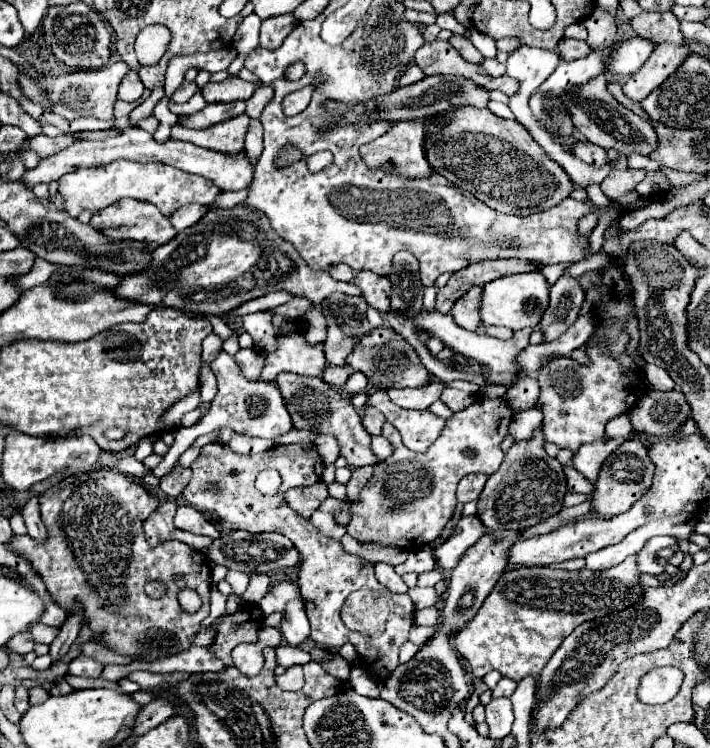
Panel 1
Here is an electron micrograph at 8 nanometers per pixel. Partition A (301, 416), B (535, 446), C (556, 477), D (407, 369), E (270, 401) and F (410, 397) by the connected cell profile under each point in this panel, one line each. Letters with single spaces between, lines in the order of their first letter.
A
B C
D
E
F

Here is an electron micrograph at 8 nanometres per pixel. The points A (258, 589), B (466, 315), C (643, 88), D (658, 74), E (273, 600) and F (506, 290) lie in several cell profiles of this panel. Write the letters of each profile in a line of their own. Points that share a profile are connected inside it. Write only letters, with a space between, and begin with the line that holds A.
A
B
C D
E
F

